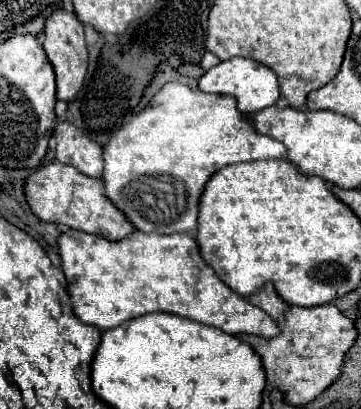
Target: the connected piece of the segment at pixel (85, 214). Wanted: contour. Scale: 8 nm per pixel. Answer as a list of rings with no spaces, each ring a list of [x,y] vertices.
[[[50,162],[48,166],[30,174],[26,180],[26,198],[32,212],[44,222],[64,224],[94,236],[104,236],[106,240],[122,240],[136,232],[136,228],[132,228],[132,224],[126,222],[126,216],[118,212],[112,200],[104,196],[102,180],[88,178],[76,168],[66,166],[62,162]]]

